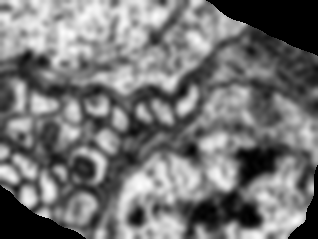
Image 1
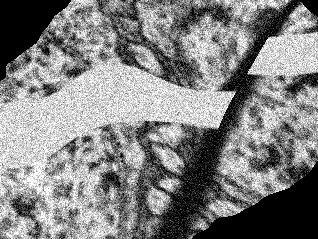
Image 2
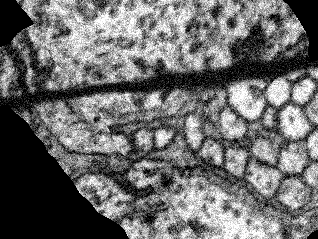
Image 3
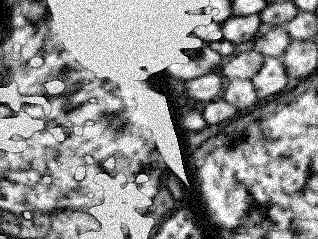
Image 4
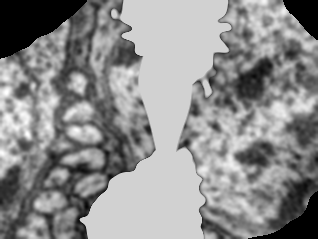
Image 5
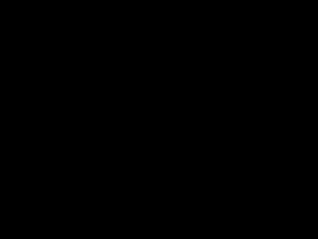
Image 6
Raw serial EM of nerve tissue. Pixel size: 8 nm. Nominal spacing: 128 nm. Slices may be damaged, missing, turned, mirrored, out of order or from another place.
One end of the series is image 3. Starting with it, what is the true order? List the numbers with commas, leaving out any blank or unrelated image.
3, 4, 5, 2, 1

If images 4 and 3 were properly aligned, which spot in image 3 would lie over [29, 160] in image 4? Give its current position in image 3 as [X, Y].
[85, 43]

